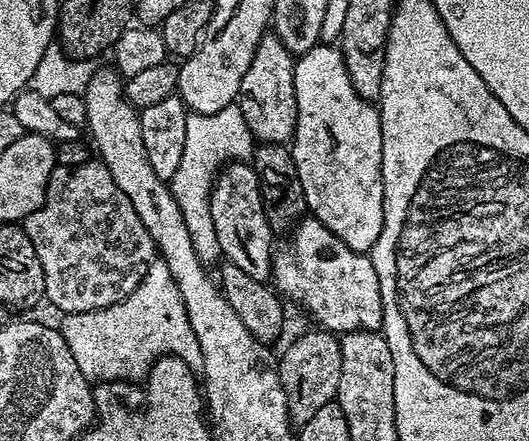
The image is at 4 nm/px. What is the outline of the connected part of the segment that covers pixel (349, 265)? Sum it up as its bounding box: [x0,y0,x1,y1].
[271,216,383,335]

